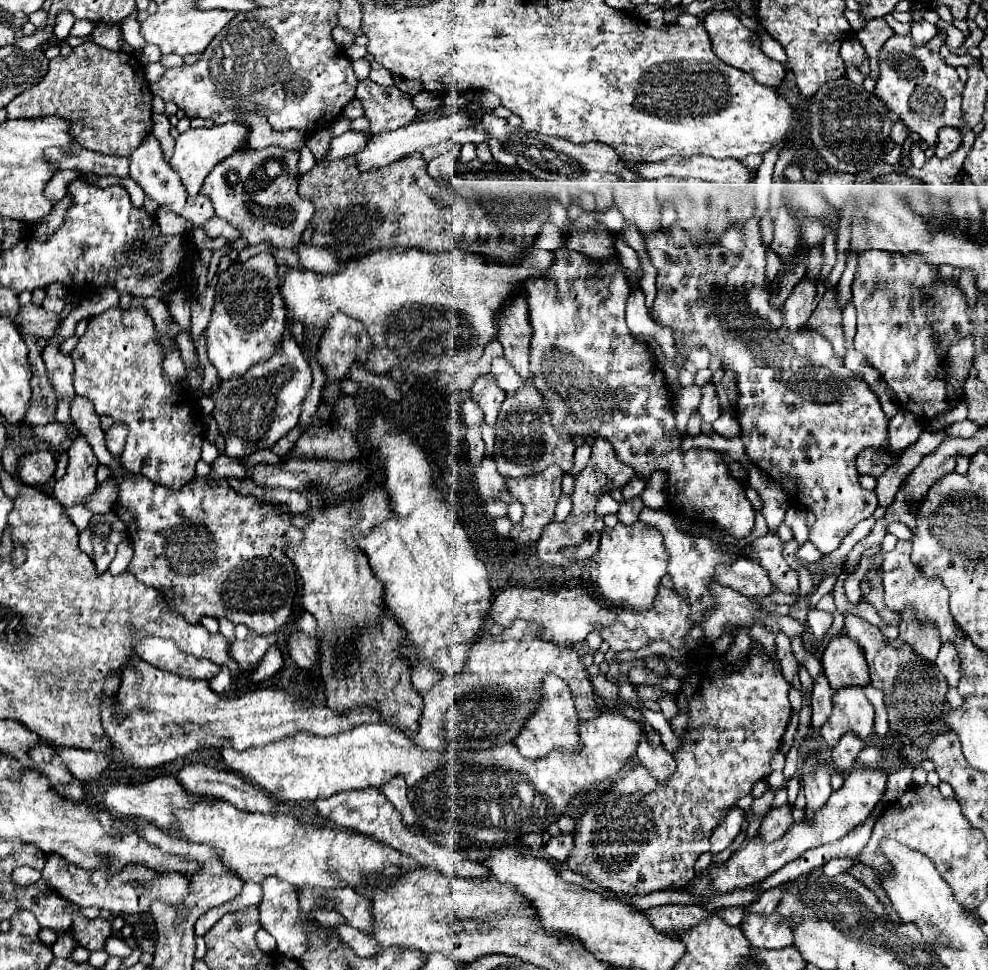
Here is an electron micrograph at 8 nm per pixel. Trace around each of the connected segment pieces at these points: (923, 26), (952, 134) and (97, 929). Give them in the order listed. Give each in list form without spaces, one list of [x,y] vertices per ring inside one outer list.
[[[918,21],[918,23],[912,23],[912,37],[918,45],[922,45],[924,41],[928,43],[932,37],[936,35],[936,27],[926,23],[926,21]]]
[[[942,127],[938,133],[938,145],[936,145],[936,157],[944,159],[946,155],[950,155],[952,151],[956,151],[962,143],[962,135],[958,133],[958,129],[952,127]]]
[[[72,907],[70,915],[72,915],[72,929],[70,929],[72,937],[78,939],[78,943],[88,951],[102,949],[104,941],[112,935],[112,921],[100,917],[90,921],[80,913],[78,907]]]

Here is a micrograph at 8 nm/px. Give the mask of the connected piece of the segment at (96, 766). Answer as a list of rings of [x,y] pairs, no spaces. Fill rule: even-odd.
[[[54,745],[54,751],[70,769],[70,773],[80,781],[96,779],[96,775],[100,775],[106,769],[106,757],[100,753],[80,749],[58,749],[58,745]]]

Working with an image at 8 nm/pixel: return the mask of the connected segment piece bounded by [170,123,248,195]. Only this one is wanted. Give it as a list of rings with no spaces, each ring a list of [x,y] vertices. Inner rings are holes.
[[[226,123],[226,125],[214,125],[212,129],[188,129],[176,139],[174,153],[170,157],[170,167],[180,175],[182,185],[190,195],[198,195],[206,175],[224,159],[230,157],[236,149],[242,147],[246,141],[248,129],[238,123]]]

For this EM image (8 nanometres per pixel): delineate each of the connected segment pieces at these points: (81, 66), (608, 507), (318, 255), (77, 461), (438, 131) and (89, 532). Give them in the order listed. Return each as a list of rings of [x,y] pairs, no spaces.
[[[88,41],[72,49],[72,55],[62,59],[56,57],[50,61],[46,77],[30,87],[26,93],[20,93],[10,105],[6,107],[8,119],[42,119],[42,117],[62,117],[70,121],[70,135],[90,151],[102,155],[116,155],[128,157],[142,139],[152,131],[152,93],[148,81],[144,79],[144,65],[124,51],[110,51],[102,49],[100,45]]]
[[[606,493],[606,495],[602,495],[602,497],[598,499],[596,516],[597,518],[604,518],[606,515],[616,514],[618,507],[620,507],[618,501],[614,501],[612,495]]]
[[[298,243],[298,247],[294,247],[294,253],[300,257],[300,265],[304,269],[314,269],[314,271],[334,271],[340,261],[338,257],[334,257],[332,251],[310,247],[306,243]]]
[[[82,435],[72,441],[68,455],[70,455],[70,463],[68,463],[66,475],[60,481],[56,481],[54,499],[64,507],[88,505],[90,495],[98,487],[96,467],[100,463],[98,463],[92,447],[88,445],[88,441]]]
[[[452,113],[448,117],[442,117],[442,119],[436,119],[436,121],[422,121],[422,123],[410,123],[402,129],[396,129],[392,133],[380,133],[380,135],[372,135],[366,143],[366,147],[362,151],[356,153],[356,167],[358,171],[370,171],[370,169],[378,169],[378,167],[386,167],[414,151],[418,151],[420,147],[426,147],[426,145],[438,145],[446,139],[450,139],[456,131],[468,127],[472,121],[460,113]]]
[[[108,511],[104,515],[94,515],[90,525],[80,531],[80,549],[94,561],[98,573],[102,573],[108,569],[124,537],[126,525],[114,511]]]

